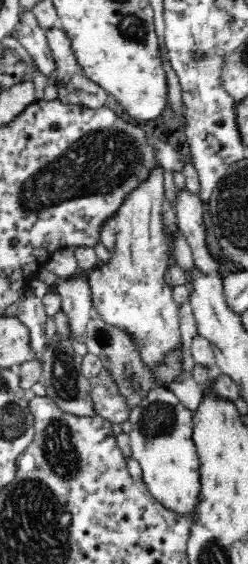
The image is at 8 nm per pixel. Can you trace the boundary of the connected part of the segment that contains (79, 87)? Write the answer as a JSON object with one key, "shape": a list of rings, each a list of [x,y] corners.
{"shape":[[[62,28],[45,29],[45,34],[57,60],[56,73],[48,77],[48,85],[53,84],[57,89],[57,99],[91,108],[104,106],[109,93],[88,78],[74,54],[72,38]]]}

